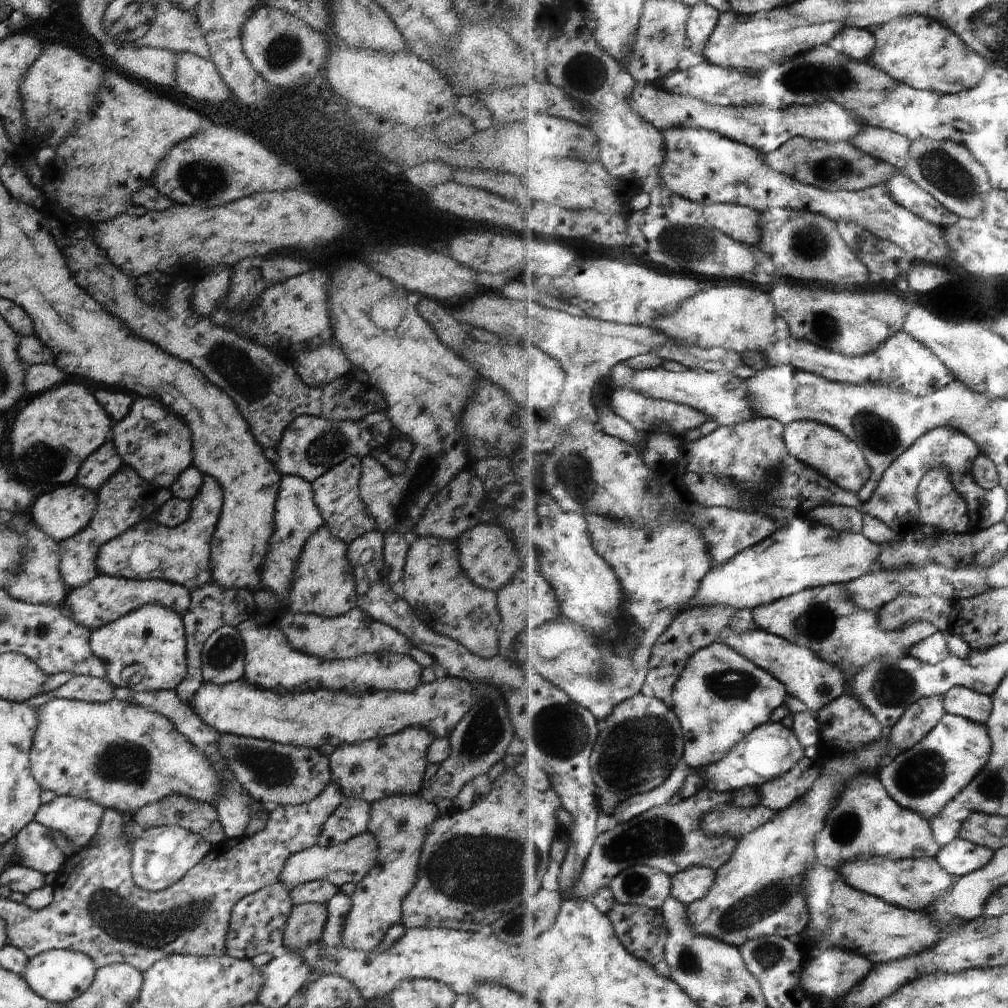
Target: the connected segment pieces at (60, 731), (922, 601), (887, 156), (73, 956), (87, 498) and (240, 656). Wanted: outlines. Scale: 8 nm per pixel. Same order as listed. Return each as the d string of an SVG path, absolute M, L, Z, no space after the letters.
M114 698L105 703L87 703L76 699L54 699L39 707L39 725L33 738L33 745L29 754L32 776L41 786L42 790L52 790L58 797L74 797L84 800L91 800L105 809L114 809L118 812L131 812L134 814L143 806L154 804L170 795L182 795L189 799L208 803L212 806L217 804L221 795L225 794L223 780L213 764L205 757L205 753L196 748L186 736L178 732L177 726L161 714L152 712L149 708L137 705L128 701L119 701Z
M904 593L879 612L879 619L886 631L902 630L918 620L932 620L938 630L946 632L950 628L950 614L952 604L944 598Z
M868 128L852 143L858 144L858 148L862 148L864 152L870 152L872 156L878 156L880 160L892 162L896 166L906 166L906 160L910 160L914 146L908 136L884 128Z
M52 949L27 960L21 977L38 996L53 1003L65 1004L78 998L93 983L96 968L84 953Z
M72 482L70 484L59 485L52 492L35 497L28 513L29 518L40 530L43 530L50 538L59 543L80 532L92 518L97 505L97 491Z
M226 625L215 630L201 650L204 683L230 684L245 675L245 646L237 628Z

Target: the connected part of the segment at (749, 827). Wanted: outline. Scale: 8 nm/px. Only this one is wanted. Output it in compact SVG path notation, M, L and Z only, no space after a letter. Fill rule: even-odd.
M764 804L750 808L722 807L709 812L703 820L703 828L709 835L734 835L740 841L752 831L772 822L778 812Z

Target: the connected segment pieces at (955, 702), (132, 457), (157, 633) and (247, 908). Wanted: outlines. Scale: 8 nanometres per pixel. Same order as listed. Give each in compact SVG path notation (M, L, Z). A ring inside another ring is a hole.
M963 686L951 688L943 695L943 699L948 713L962 715L985 725L988 724L995 705L990 695Z
M134 396L126 418L113 423L111 441L124 465L134 469L155 489L170 489L183 470L192 465L191 430L181 417L150 397Z
M144 605L135 611L125 614L118 620L104 625L98 630L93 630L89 638L90 648L106 668L105 679L114 687L128 687L134 692L158 692L175 690L186 678L187 656L185 651L185 628L183 617L172 609L160 605ZM126 668L136 668L138 674L132 678L132 684L122 680L122 672Z
M282 881L265 886L242 897L232 909L229 929L224 941L226 955L251 960L263 952L274 952L283 945L283 932L294 904Z

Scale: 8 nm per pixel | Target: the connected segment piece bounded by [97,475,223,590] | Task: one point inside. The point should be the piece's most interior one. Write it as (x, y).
(181, 554)

